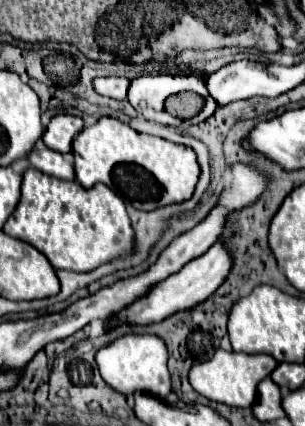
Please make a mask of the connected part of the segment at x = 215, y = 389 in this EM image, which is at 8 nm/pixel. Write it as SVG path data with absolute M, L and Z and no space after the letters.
M217 350L213 354L213 358L205 360L205 362L197 362L193 364L193 368L189 370L189 382L191 386L205 398L227 404L227 406L235 406L235 408L247 408L253 406L255 396L257 396L257 384L267 378L277 366L277 360L273 360L269 354L237 354L237 352L225 352L225 350Z

